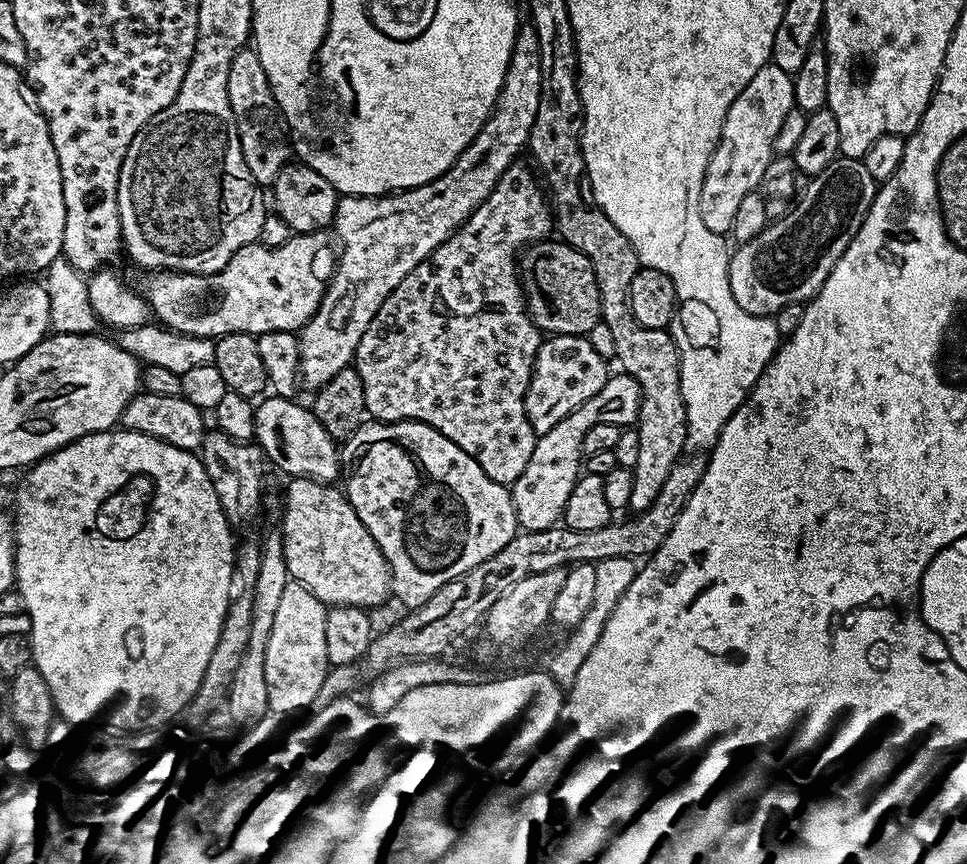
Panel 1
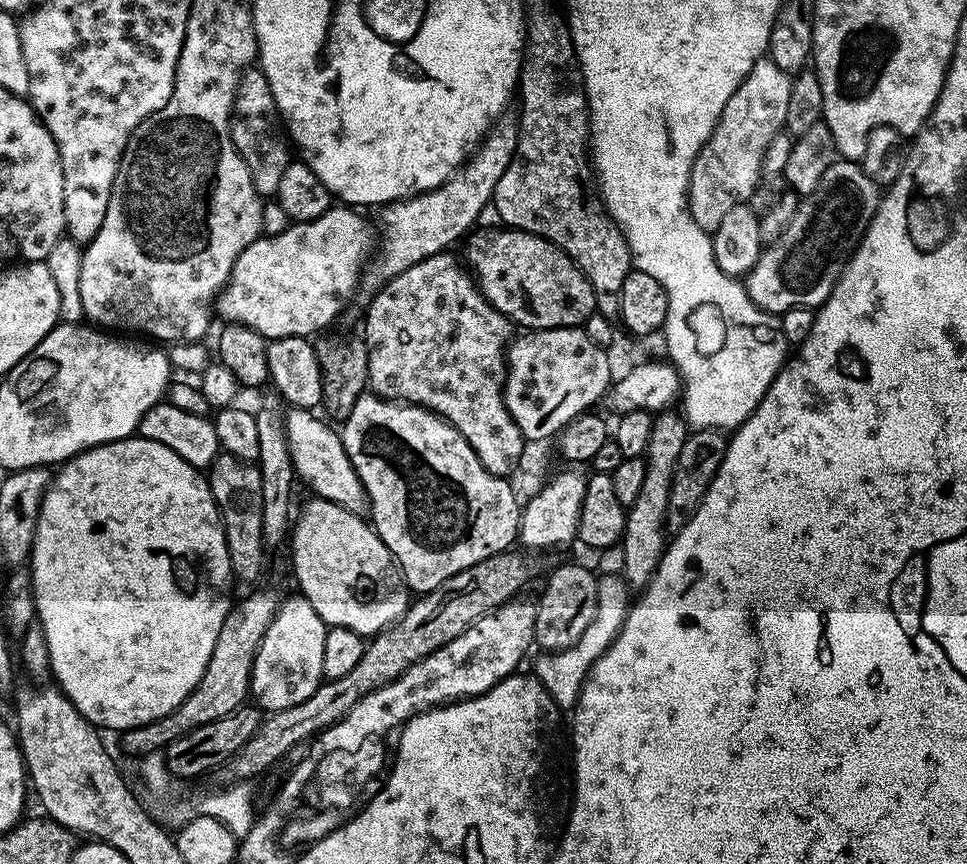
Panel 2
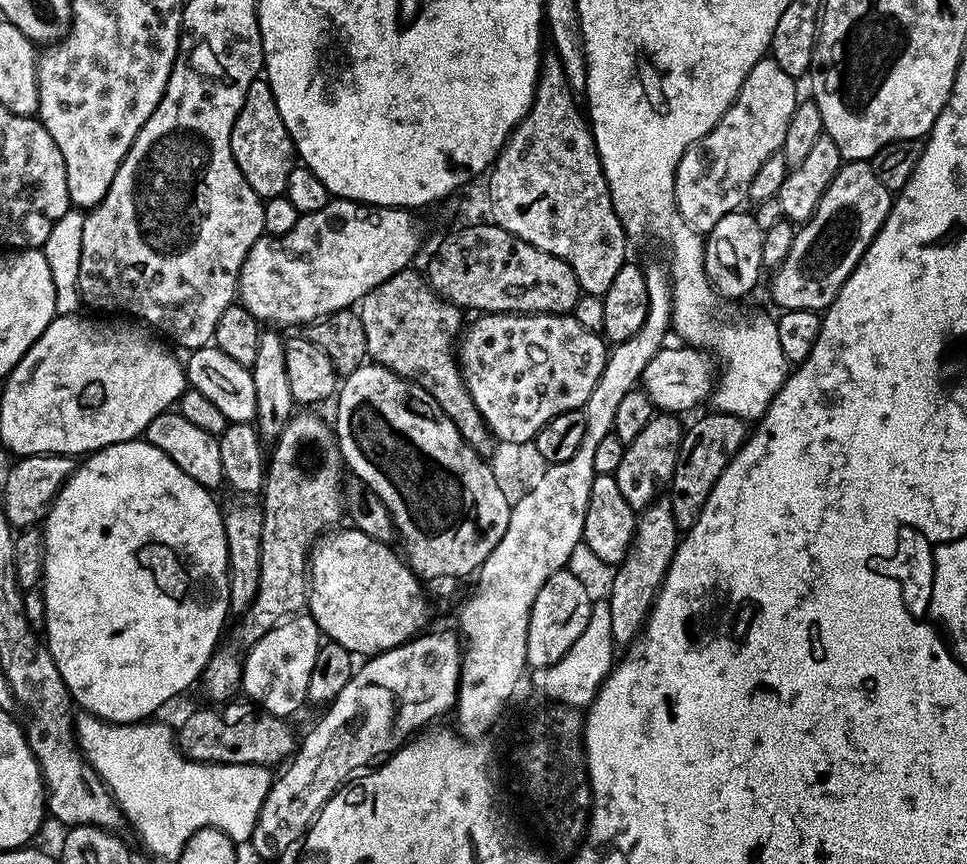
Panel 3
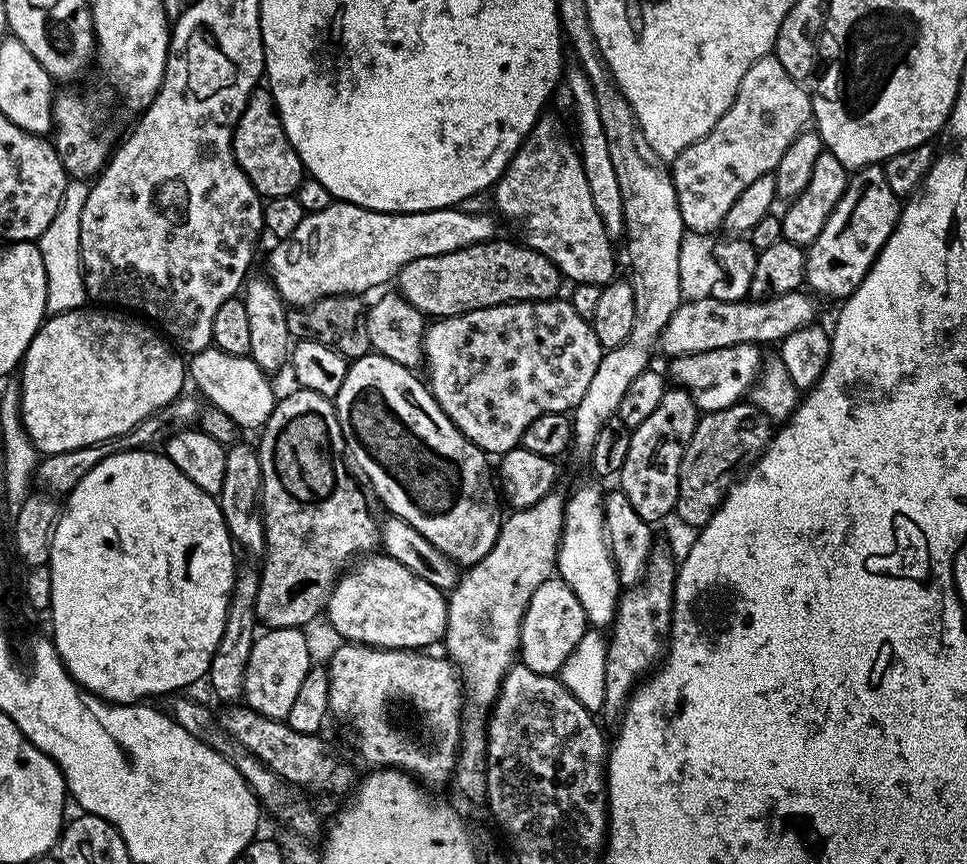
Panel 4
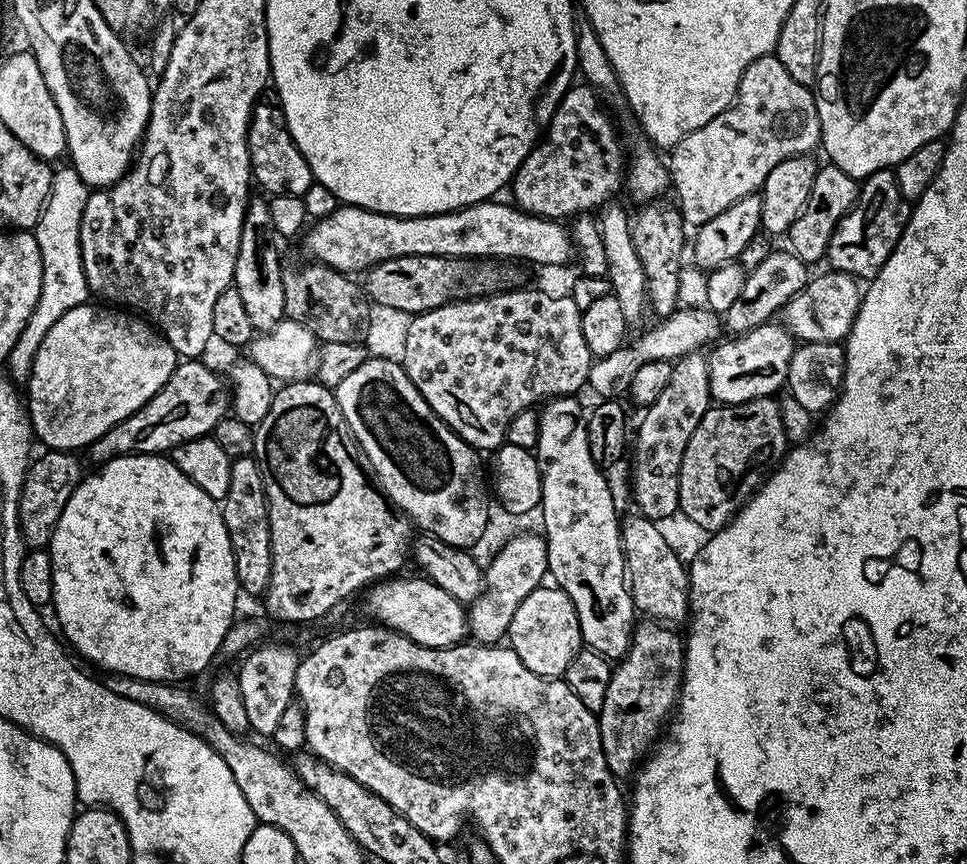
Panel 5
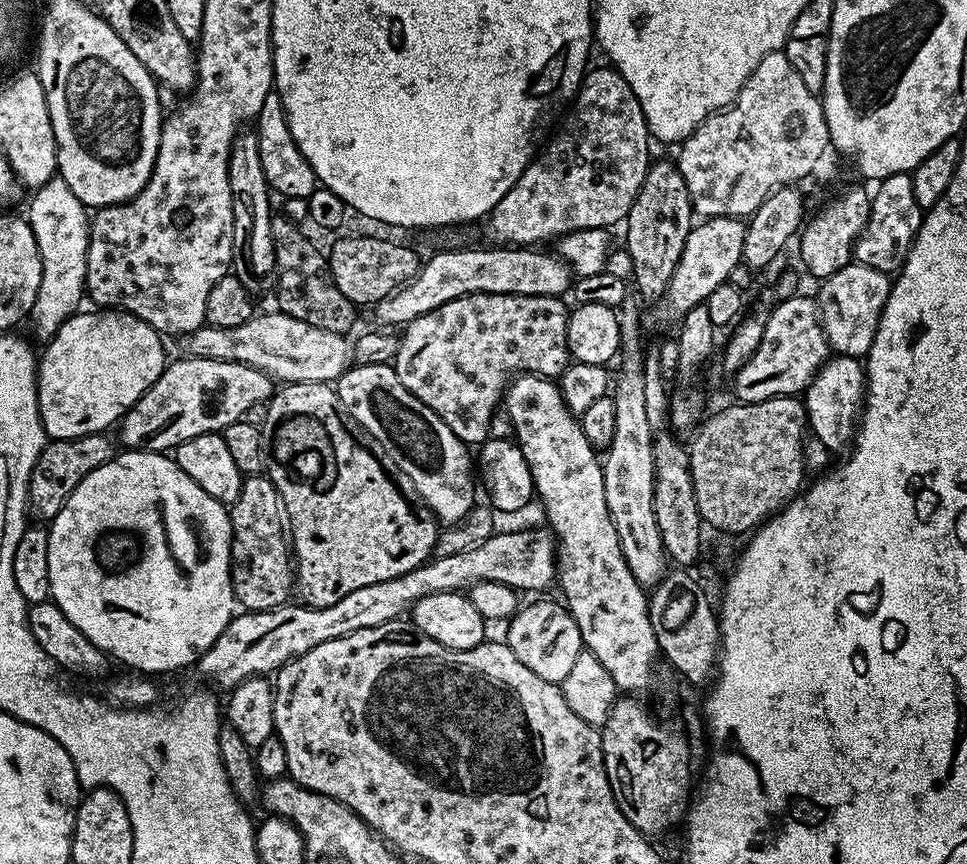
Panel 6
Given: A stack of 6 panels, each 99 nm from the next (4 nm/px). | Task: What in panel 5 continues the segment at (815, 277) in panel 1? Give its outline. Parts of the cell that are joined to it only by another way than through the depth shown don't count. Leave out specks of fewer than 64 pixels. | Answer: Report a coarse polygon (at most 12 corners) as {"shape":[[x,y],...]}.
{"shape":[[895,171],[863,181],[827,263],[875,280],[909,215]]}

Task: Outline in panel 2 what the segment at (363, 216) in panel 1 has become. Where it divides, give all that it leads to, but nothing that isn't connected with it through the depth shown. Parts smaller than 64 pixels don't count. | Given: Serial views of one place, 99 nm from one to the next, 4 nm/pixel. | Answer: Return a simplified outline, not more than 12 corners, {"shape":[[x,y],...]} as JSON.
{"shape":[[493,124],[447,182],[379,209],[371,298],[451,249],[492,204],[519,137]]}

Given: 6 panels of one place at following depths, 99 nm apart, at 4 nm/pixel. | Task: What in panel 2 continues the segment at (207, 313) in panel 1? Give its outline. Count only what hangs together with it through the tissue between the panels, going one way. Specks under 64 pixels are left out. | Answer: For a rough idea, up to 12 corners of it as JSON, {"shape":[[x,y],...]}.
{"shape":[[352,206],[261,235],[214,301],[268,340],[312,338],[357,291]]}

